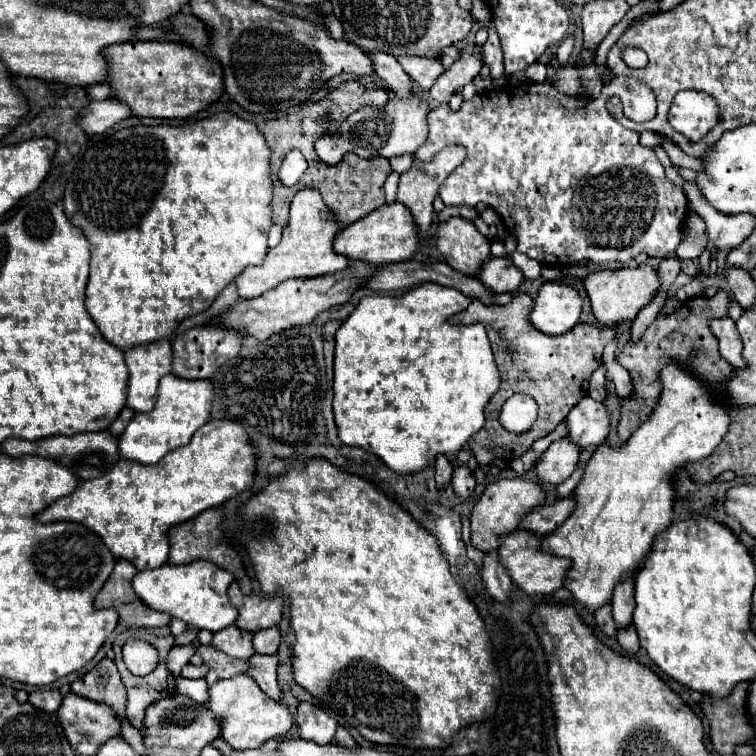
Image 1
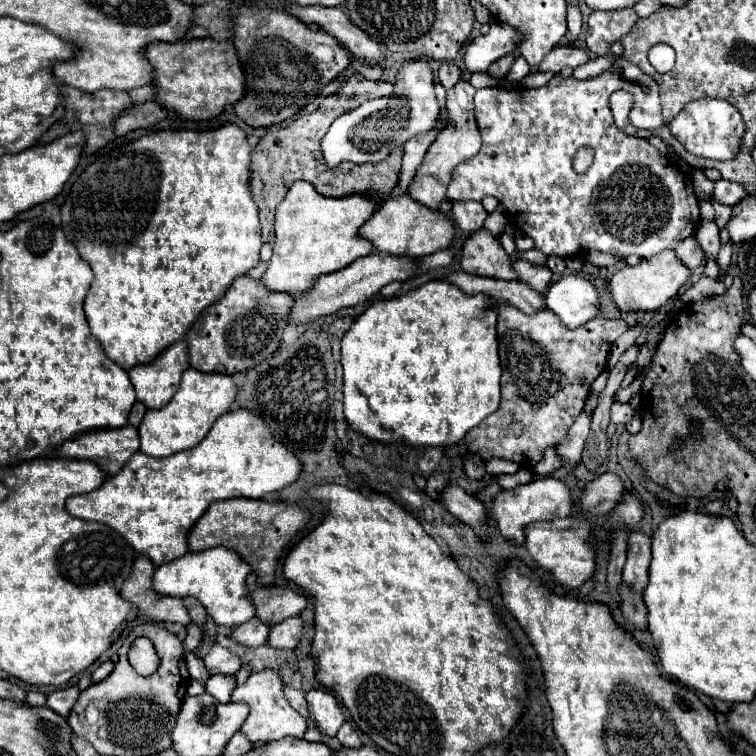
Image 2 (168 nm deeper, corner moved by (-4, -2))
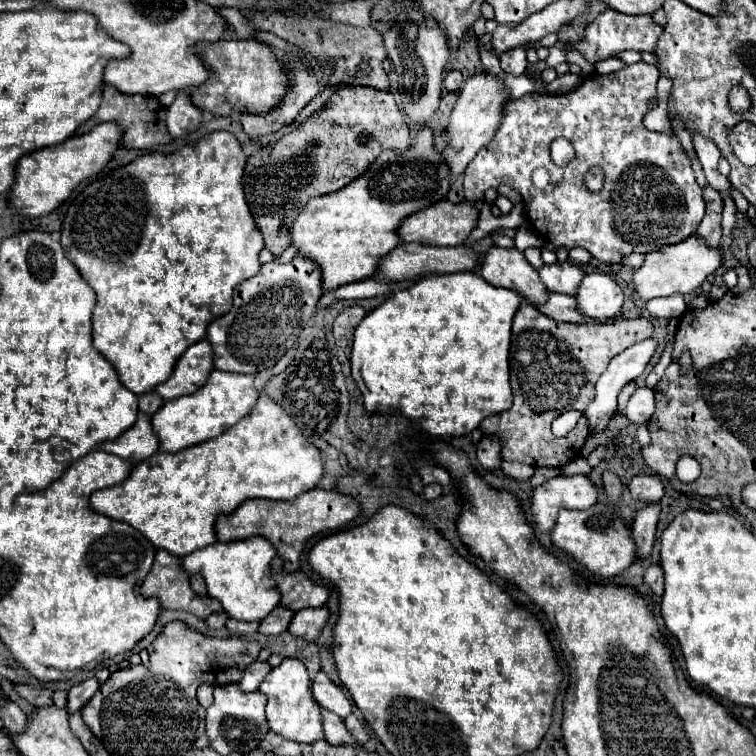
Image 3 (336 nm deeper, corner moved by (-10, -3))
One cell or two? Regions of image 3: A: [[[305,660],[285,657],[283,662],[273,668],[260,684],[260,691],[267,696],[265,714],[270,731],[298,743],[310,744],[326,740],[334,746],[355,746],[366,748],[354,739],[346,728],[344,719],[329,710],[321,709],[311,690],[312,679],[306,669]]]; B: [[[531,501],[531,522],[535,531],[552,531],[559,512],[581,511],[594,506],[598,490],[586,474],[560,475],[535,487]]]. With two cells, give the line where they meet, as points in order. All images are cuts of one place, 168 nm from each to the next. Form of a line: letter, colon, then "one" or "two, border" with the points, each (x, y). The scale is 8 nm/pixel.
A: two, border (321, 709), (322, 729), (325, 739)
B: one

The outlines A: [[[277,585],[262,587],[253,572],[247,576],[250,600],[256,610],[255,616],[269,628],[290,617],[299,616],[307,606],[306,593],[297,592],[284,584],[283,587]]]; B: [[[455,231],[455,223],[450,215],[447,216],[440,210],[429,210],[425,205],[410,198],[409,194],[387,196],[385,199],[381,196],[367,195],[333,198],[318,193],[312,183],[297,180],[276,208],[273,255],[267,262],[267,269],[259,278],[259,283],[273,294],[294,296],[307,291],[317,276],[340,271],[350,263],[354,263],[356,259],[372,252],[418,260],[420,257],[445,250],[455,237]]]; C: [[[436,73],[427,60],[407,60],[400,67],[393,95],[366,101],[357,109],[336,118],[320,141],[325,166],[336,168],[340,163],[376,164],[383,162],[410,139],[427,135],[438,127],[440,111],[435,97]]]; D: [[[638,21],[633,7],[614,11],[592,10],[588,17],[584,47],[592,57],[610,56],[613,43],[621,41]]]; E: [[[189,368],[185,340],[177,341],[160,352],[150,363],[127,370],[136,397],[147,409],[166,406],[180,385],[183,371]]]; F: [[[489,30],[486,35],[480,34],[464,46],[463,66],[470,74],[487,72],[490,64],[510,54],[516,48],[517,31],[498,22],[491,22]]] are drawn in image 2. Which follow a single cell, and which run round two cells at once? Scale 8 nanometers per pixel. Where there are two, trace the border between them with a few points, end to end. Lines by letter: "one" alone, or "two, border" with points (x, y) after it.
A: one
B: two, border (384, 199), (358, 230), (358, 234), (369, 242), (373, 251)
C: one
D: one
E: one
F: one

